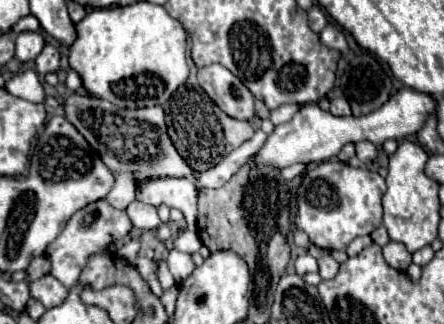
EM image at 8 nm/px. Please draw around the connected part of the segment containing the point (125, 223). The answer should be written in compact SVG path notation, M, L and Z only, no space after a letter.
M98 200L88 204L86 208L78 210L66 224L66 228L60 232L60 236L48 246L46 254L52 260L52 270L54 274L66 288L72 288L80 276L80 270L86 266L86 260L90 254L102 254L104 248L110 242L118 242L128 236L132 224L128 220L128 214L124 210L112 208L106 200Z

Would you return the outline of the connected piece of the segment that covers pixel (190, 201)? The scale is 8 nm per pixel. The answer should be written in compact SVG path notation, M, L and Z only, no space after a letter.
M160 178L148 180L136 190L136 198L150 206L168 206L182 210L188 230L198 232L196 216L198 216L198 192L194 188L192 178Z

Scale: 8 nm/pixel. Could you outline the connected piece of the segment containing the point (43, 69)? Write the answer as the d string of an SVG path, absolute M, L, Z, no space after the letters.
M46 44L44 50L38 54L38 58L34 60L36 64L36 72L38 74L48 74L48 72L56 72L58 70L58 62L60 62L60 54L52 44Z

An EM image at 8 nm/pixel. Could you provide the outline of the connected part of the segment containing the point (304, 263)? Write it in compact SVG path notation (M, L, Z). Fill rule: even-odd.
M302 254L296 258L296 274L304 276L308 272L318 272L318 260L310 254Z

